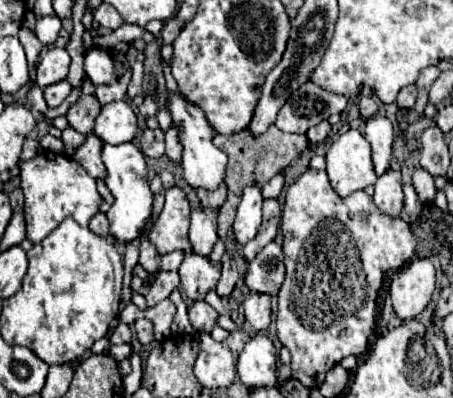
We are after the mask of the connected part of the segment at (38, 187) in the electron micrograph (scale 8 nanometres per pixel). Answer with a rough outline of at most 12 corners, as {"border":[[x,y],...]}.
{"border":[[63,153],[19,161],[25,227],[41,243],[63,219],[87,227],[103,199]]}

